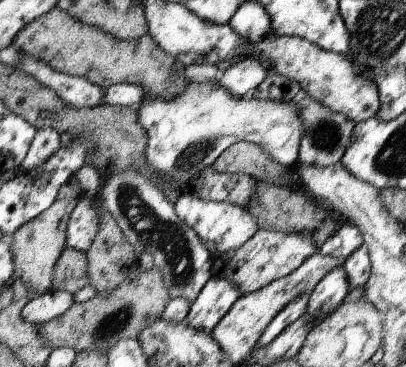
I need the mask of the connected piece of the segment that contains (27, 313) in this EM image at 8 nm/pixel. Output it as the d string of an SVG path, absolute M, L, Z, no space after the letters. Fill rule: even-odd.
M48 290L26 304L21 310L21 315L24 320L39 326L68 312L72 304L74 304L74 295L70 292Z

